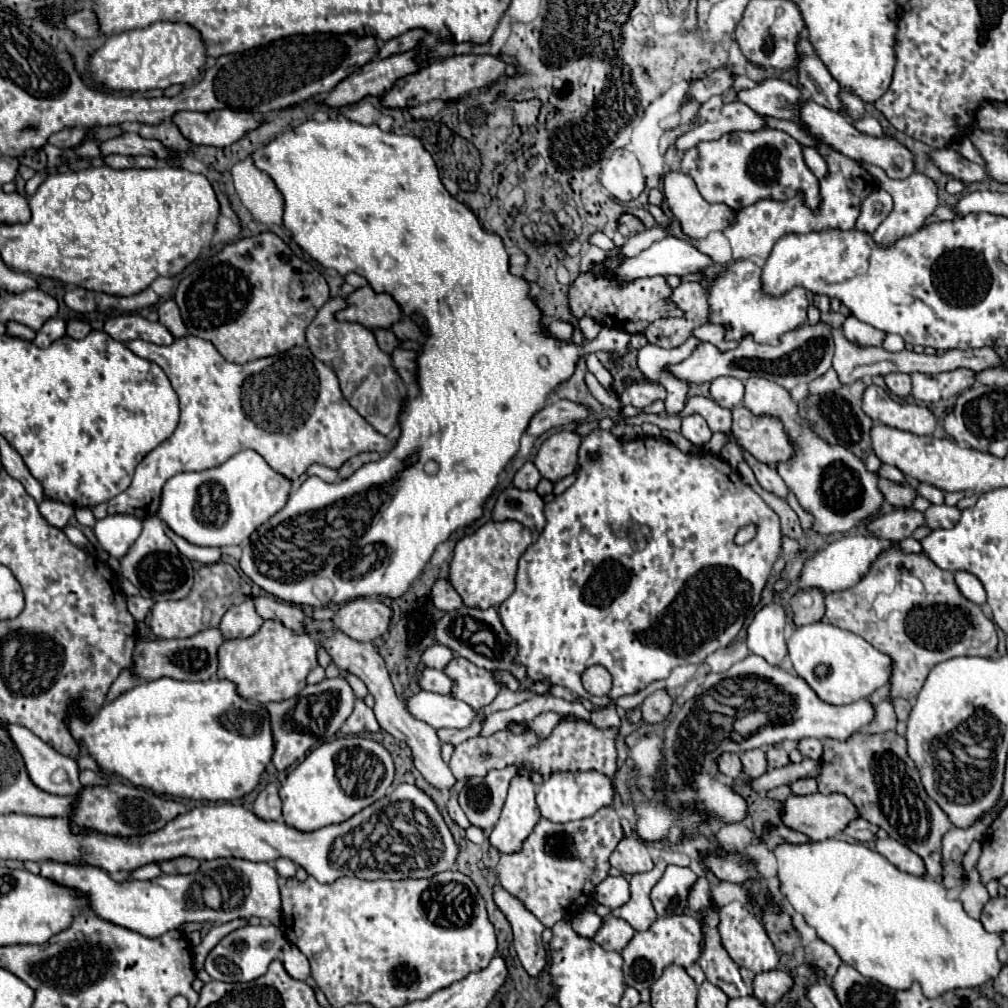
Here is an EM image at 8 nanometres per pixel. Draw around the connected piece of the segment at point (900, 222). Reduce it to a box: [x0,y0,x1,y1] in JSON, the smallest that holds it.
[857,161,937,247]

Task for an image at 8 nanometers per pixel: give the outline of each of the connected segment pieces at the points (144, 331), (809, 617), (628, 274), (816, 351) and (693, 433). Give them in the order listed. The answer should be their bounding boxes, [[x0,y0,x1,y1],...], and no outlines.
[[105,315,175,345],[789,589,825,627],[617,235,713,279],[665,321,833,389],[681,415,711,445]]

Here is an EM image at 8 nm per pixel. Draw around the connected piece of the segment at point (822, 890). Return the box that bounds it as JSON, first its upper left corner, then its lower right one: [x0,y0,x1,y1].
[775,837,1001,999]

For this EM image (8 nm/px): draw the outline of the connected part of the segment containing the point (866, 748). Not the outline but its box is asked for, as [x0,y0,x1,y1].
[817,731,951,857]

